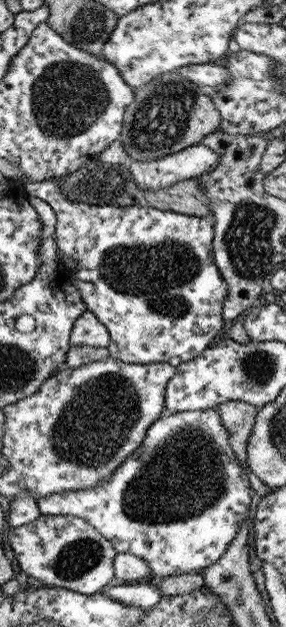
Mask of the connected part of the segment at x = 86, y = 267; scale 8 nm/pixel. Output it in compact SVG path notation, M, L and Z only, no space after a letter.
M58 178L46 180L43 182L26 183L20 187L19 191L25 192L28 197L40 198L55 212L57 223L54 227L54 241L58 251L62 253L62 257L72 258L76 262L76 268L72 270L72 284L78 288L80 296L87 306L87 310L96 315L96 318L102 322L110 333L110 344L107 349L109 356L116 360L127 362L130 364L152 364L152 362L166 362L177 367L183 362L196 358L206 347L212 345L215 340L222 335L228 323L223 317L224 300L228 294L228 283L222 280L222 275L218 270L218 266L214 263L213 255L213 239L214 225L210 224L207 217L198 217L188 214L175 213L174 211L165 211L151 209L139 206L94 206L84 204L84 202L70 202L70 198L66 198L60 190Z

